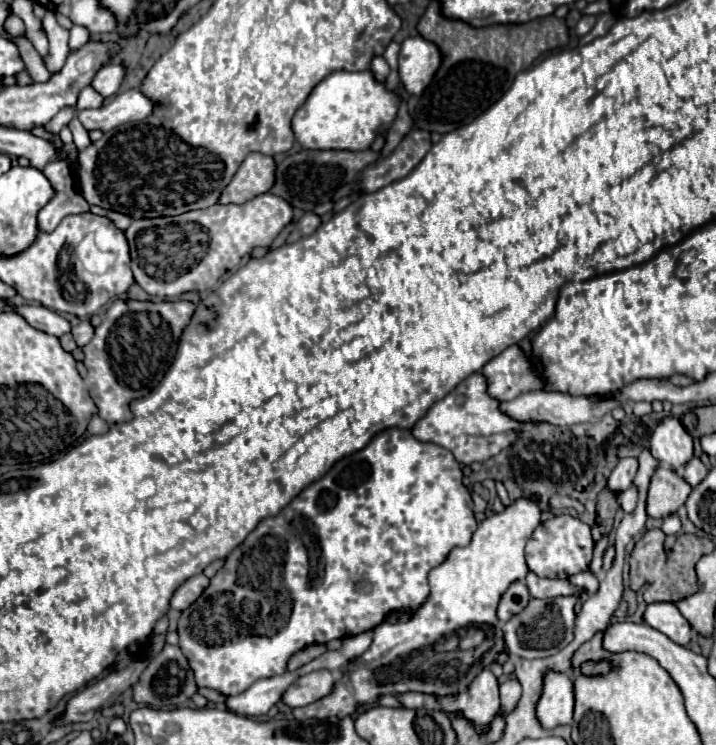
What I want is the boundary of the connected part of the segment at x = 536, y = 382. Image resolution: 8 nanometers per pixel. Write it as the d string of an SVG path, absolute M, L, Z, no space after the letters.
M518 345L494 357L482 373L488 377L488 393L500 401L512 401L520 393L544 389L544 365Z

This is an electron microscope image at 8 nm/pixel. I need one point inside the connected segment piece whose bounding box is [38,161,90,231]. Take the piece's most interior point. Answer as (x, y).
(67, 200)

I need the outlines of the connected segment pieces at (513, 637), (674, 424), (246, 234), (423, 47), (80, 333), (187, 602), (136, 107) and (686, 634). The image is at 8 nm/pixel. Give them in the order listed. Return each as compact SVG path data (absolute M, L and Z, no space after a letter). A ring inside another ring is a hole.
M552 597L552 599L532 599L522 613L516 613L510 621L504 623L504 641L512 655L524 659L548 657L558 653L572 641L574 627L574 605L578 597Z
M666 415L652 431L650 451L660 463L682 467L692 459L692 437L688 435L680 419Z
M262 193L262 195L256 195L254 199L250 199L242 205L212 205L208 209L188 211L188 213L182 213L174 219L174 223L178 223L178 221L200 223L202 227L208 229L208 235L210 235L208 253L194 269L190 269L188 273L182 273L178 279L168 283L168 281L154 279L154 277L146 275L146 271L140 263L132 263L132 273L134 273L136 283L146 293L162 297L162 299L176 299L176 297L180 297L182 293L188 293L188 291L206 291L206 289L214 287L218 283L218 279L226 271L238 267L240 259L244 255L248 255L254 247L270 245L278 237L278 233L292 221L292 207L278 195Z
M408 37L402 41L398 57L398 73L408 93L420 95L434 79L434 73L442 65L442 51L424 37Z
M82 321L80 325L72 327L72 335L74 335L74 339L76 339L76 345L78 345L78 347L84 347L84 345L92 339L94 327L90 325L90 321Z
M196 575L196 577L190 577L182 587L176 589L172 601L170 601L170 607L178 609L178 611L184 611L188 609L200 595L202 591L206 589L206 585L210 585L210 579L206 575Z
M128 89L120 95L116 95L112 101L104 103L100 109L88 109L88 111L78 111L80 123L92 131L92 129L102 129L110 131L118 125L130 123L130 121L142 121L150 117L158 109L156 101L150 101L142 93L142 89Z
M650 603L644 613L644 621L662 631L666 637L670 637L678 645L688 645L692 639L692 627L682 617L678 607L674 603Z

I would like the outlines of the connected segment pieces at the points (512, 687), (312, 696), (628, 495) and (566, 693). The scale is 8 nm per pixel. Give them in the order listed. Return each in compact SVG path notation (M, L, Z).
M506 679L500 683L500 701L502 701L502 713L510 713L520 697L522 689L516 679Z
M328 669L312 671L300 677L294 685L290 685L282 701L290 707L304 707L304 705L314 703L316 699L330 695L334 691L334 685L336 685L336 679Z
M630 487L630 489L624 489L622 493L616 493L616 501L618 501L618 505L624 509L624 513L632 513L632 511L636 509L638 489Z
M548 669L544 673L542 693L536 701L536 717L544 729L554 729L572 723L574 693L572 679L564 673L554 673Z

